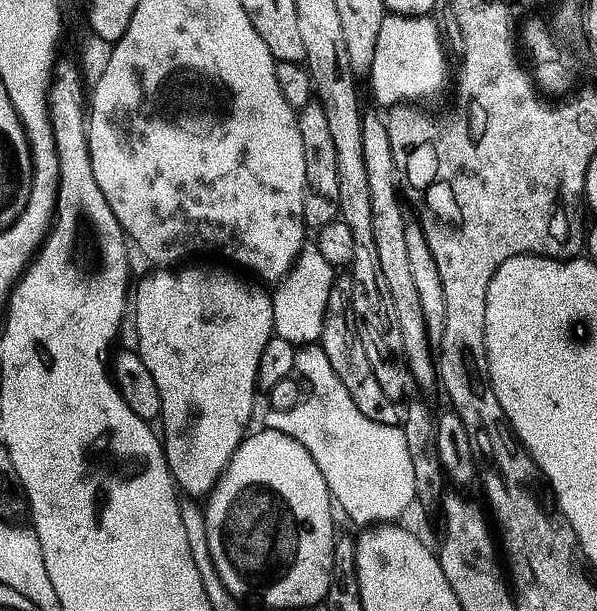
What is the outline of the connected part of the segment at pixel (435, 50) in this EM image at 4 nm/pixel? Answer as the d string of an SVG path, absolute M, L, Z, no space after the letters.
M388 16L380 28L380 40L376 40L376 56L372 64L369 81L374 82L374 94L385 108L406 104L418 104L421 98L434 98L448 84L448 50L444 45L444 34L434 23L433 17L404 18Z

